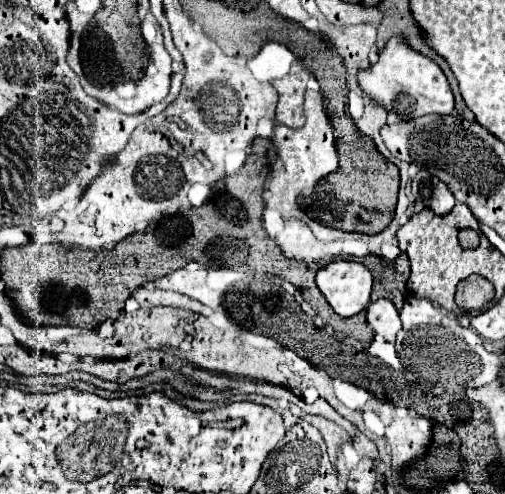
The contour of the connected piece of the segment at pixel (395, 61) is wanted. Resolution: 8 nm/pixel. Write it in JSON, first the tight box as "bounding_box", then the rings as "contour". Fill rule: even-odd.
{"bounding_box":[358,36,454,120],"contour":[[[398,36],[390,38],[386,48],[380,50],[376,64],[358,72],[358,84],[362,92],[380,102],[388,112],[404,116],[406,120],[426,114],[450,114],[454,108],[454,96],[444,72],[430,58],[406,46]]]}

